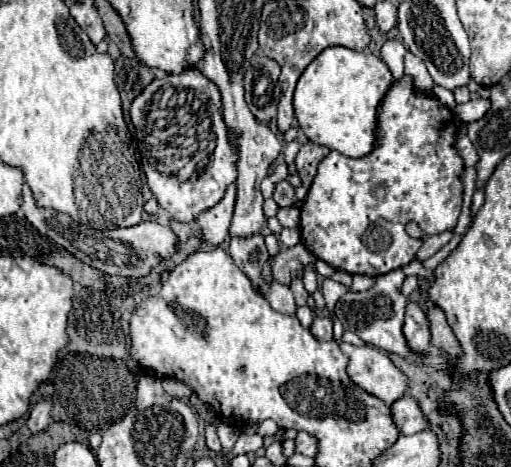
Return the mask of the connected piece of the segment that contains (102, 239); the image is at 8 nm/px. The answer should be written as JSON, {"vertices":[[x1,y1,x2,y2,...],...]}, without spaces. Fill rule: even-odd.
{"vertices":[[23,186,23,202,21,210,25,212,27,220,47,238,69,250,75,258,81,262,105,272,105,274,115,274,123,278,143,278,147,276,161,260,171,258,177,252,177,234,161,226,159,222,141,222,131,228,115,228,115,230,91,230,87,226,81,226,73,222,67,214,49,210,49,208,37,208,35,198,29,190,29,186]]}

